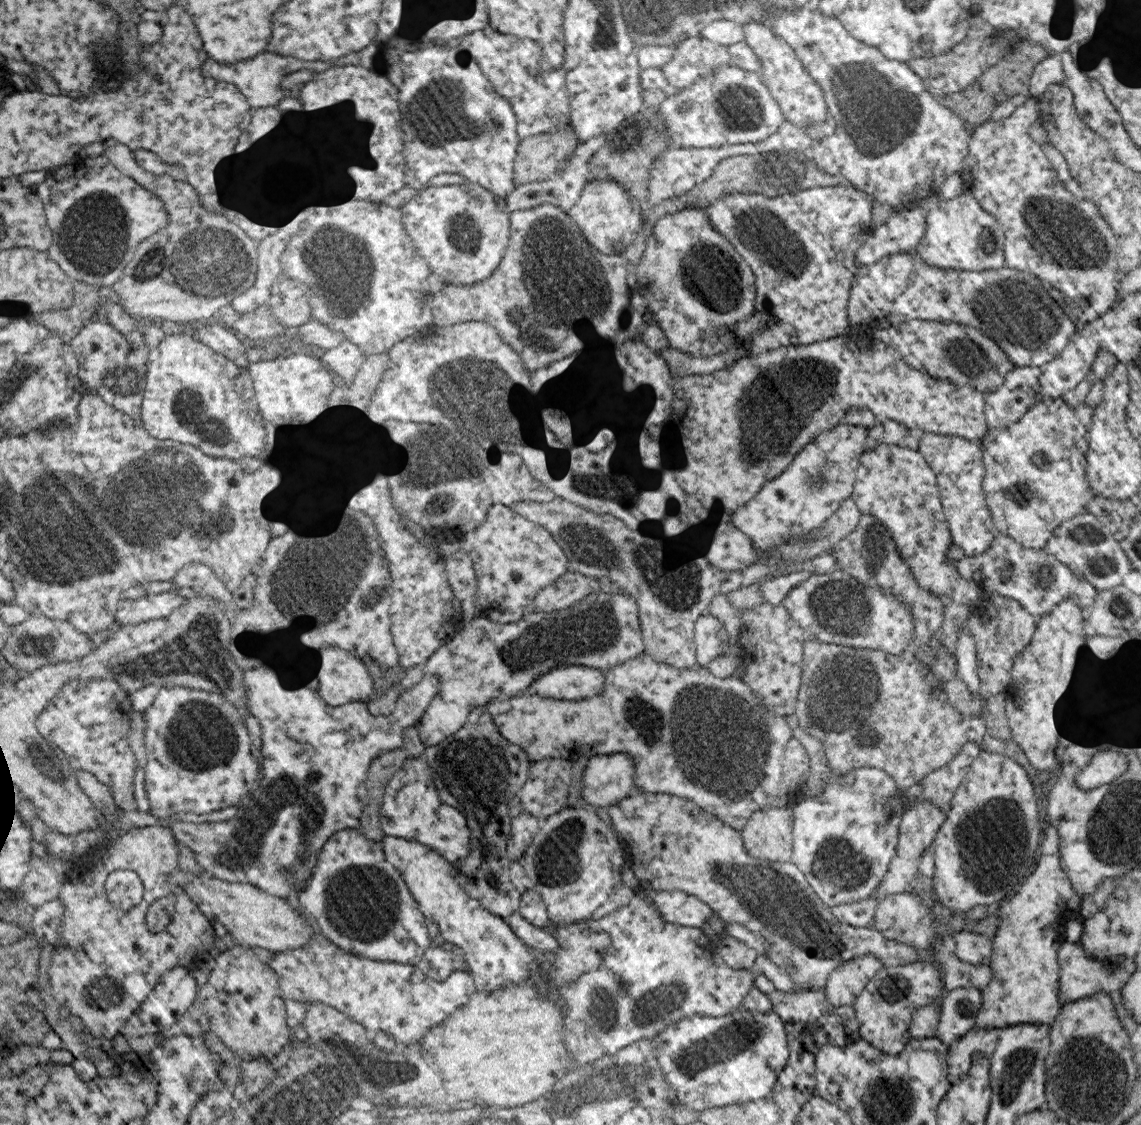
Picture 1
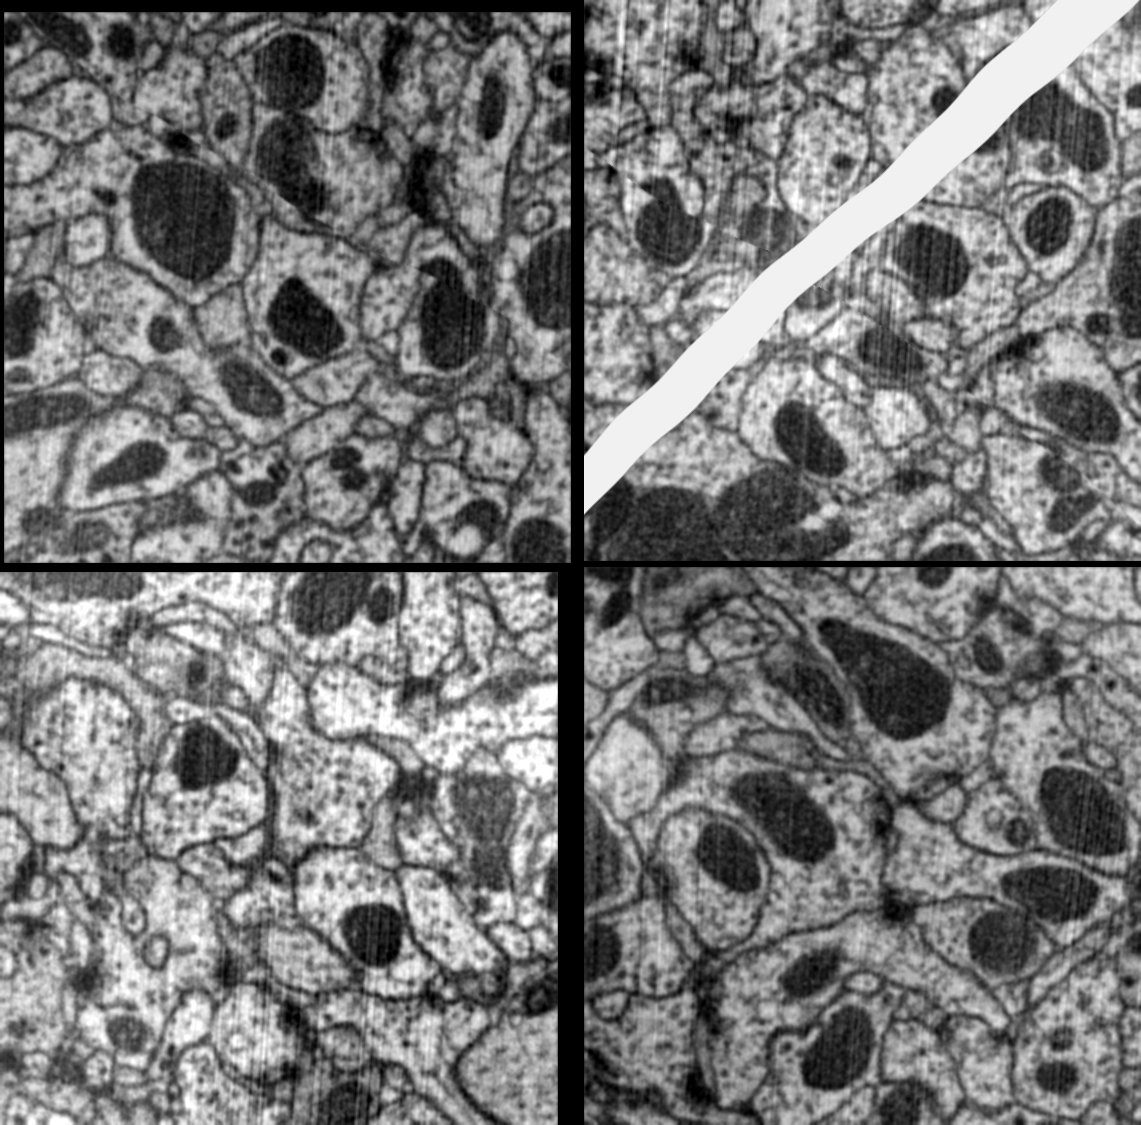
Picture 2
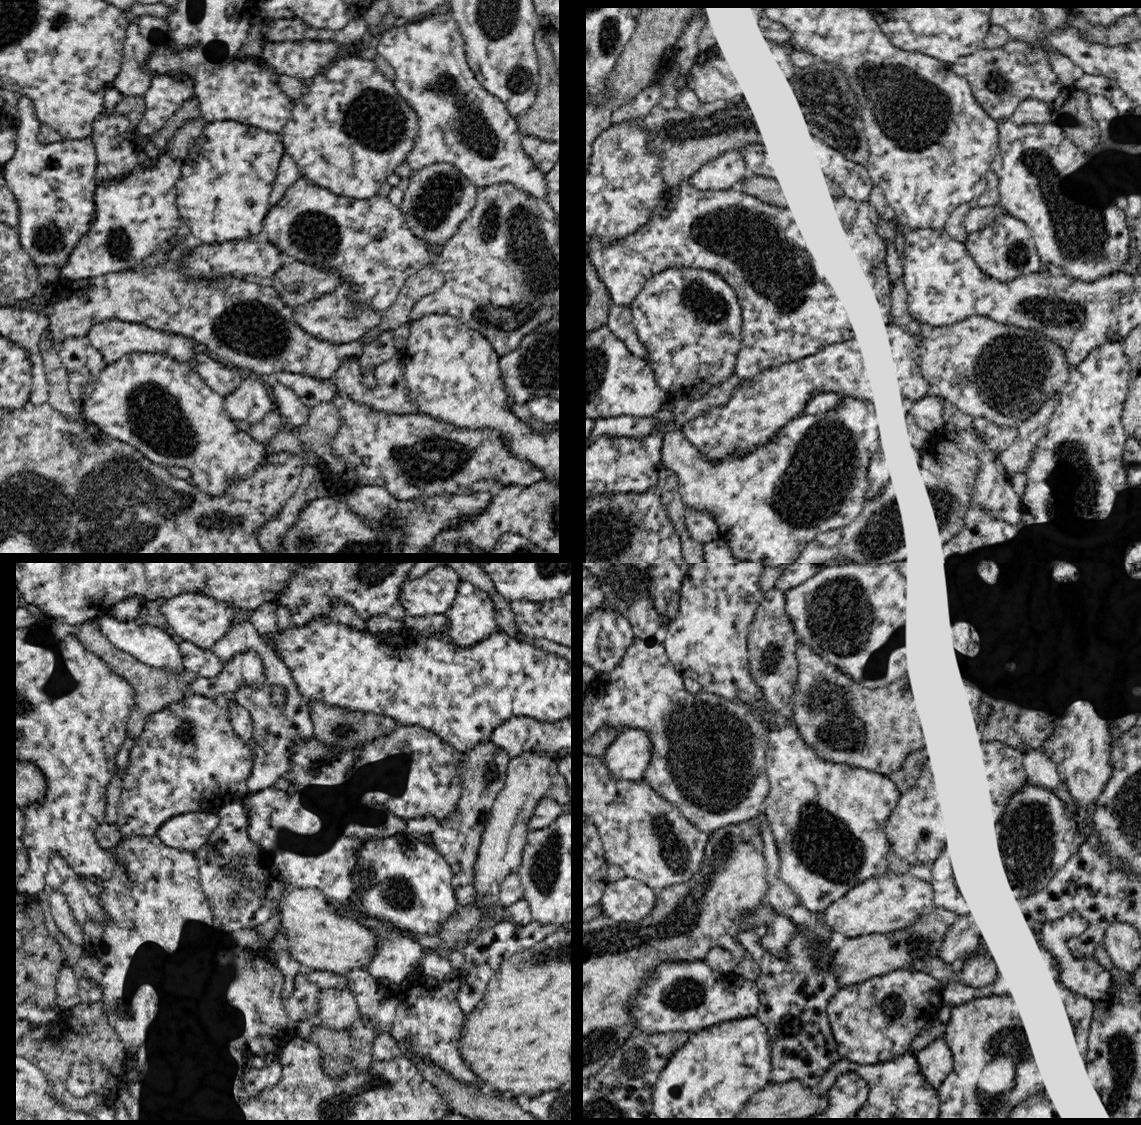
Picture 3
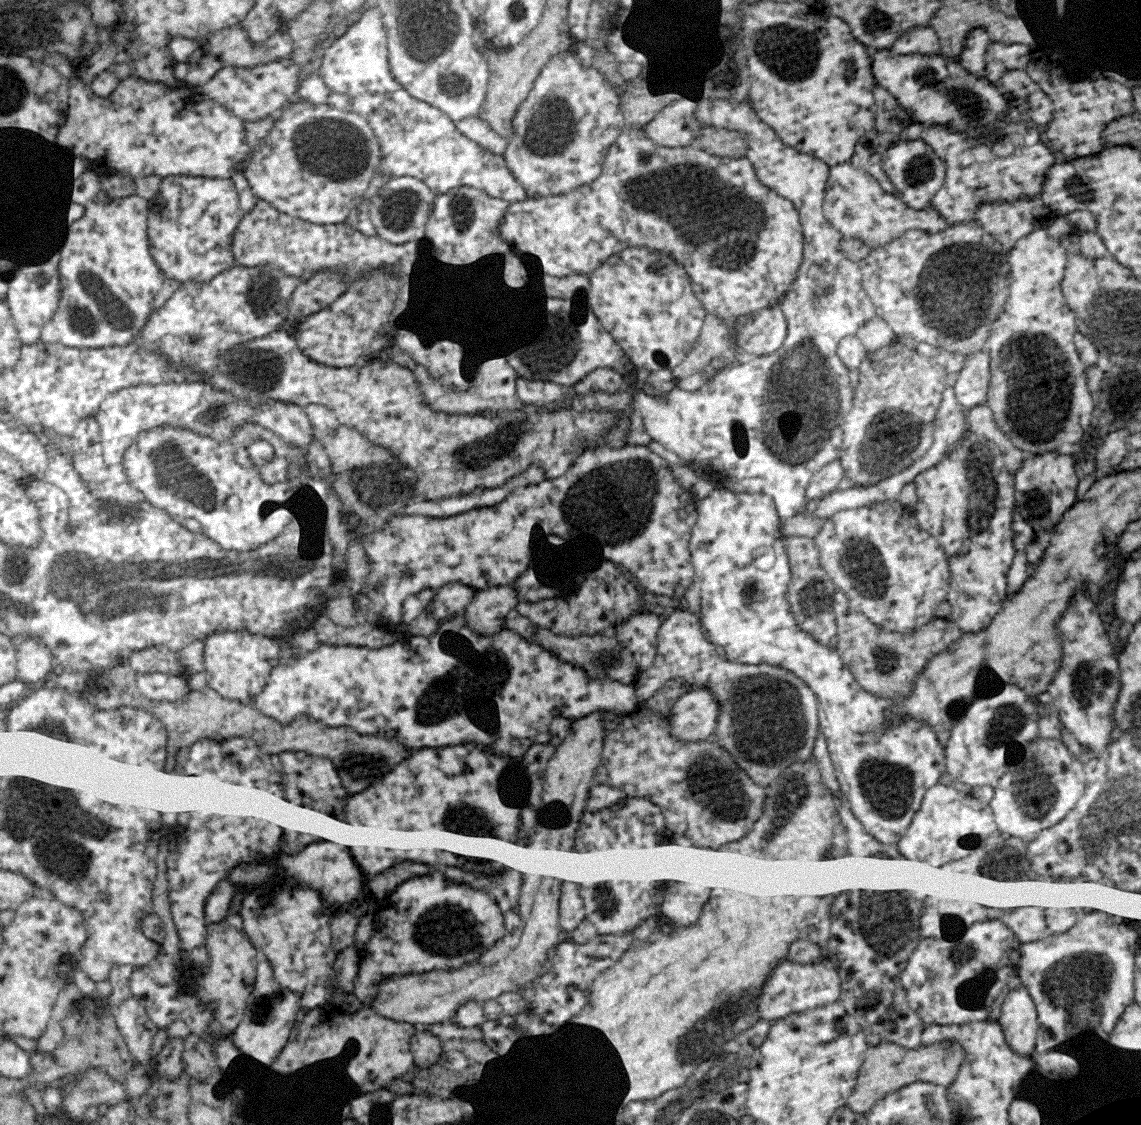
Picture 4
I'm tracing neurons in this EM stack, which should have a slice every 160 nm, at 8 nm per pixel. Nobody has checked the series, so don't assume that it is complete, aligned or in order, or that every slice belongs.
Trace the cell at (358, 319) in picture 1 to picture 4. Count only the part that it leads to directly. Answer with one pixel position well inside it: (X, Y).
(265, 236)

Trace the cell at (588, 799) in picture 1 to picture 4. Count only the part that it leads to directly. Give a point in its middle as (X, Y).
(695, 717)

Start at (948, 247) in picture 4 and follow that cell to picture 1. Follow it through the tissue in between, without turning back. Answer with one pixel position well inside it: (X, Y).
(955, 353)

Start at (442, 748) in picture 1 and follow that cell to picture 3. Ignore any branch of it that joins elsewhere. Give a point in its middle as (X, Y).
(483, 770)

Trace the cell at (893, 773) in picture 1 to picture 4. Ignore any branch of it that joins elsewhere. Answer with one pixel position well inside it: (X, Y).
(884, 663)

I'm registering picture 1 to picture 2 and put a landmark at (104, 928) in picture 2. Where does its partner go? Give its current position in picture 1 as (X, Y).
(93, 898)

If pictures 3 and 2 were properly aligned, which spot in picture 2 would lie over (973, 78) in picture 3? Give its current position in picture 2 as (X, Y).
(963, 660)

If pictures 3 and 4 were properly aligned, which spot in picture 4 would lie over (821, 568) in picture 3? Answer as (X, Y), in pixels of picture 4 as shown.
(830, 517)

